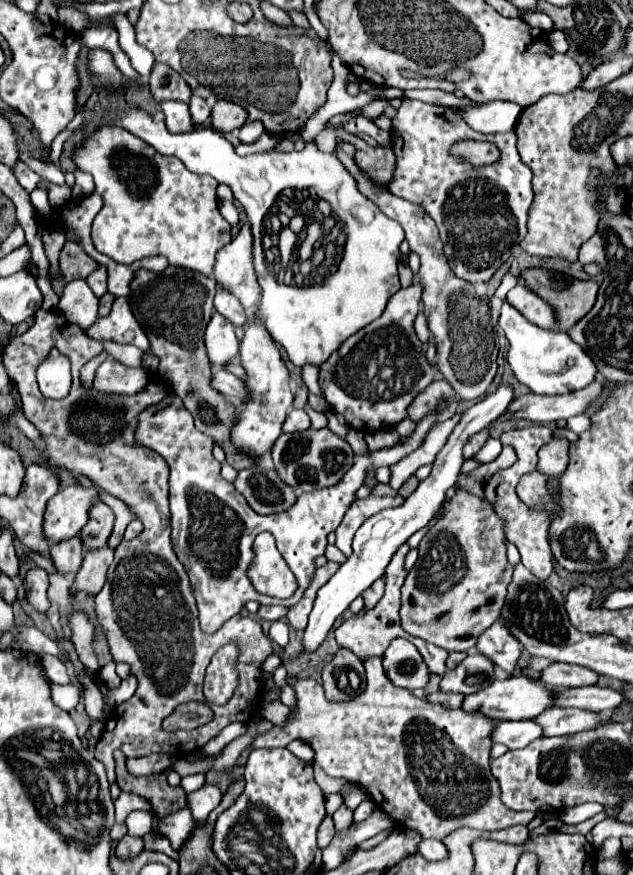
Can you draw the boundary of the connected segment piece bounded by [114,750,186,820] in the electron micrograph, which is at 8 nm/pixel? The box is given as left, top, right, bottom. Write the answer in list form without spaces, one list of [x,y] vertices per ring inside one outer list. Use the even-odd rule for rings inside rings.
[[[120,750],[114,752],[114,760],[116,760],[116,776],[118,776],[120,790],[146,798],[158,820],[164,820],[172,812],[180,810],[182,802],[186,802],[184,788],[170,786],[164,772],[150,774],[150,776],[132,776],[126,770],[126,756]]]

